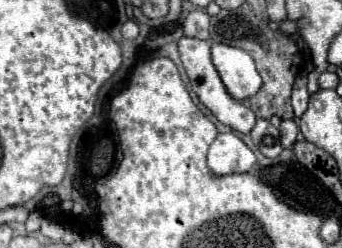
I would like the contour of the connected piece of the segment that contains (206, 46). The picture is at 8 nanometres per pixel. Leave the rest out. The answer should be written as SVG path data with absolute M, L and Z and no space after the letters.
M182 37L182 39L178 41L178 51L180 51L180 59L182 59L182 63L184 63L184 69L186 69L188 77L190 77L192 91L198 95L198 101L200 101L204 107L208 107L208 109L216 115L216 119L218 119L220 123L232 127L234 131L250 133L252 127L254 127L254 123L256 123L256 115L254 115L242 101L234 99L234 97L226 91L226 87L224 87L224 83L222 83L222 79L220 79L220 75L218 75L214 63L212 63L212 59L210 59L210 43L208 43L208 41L200 41L200 39Z

